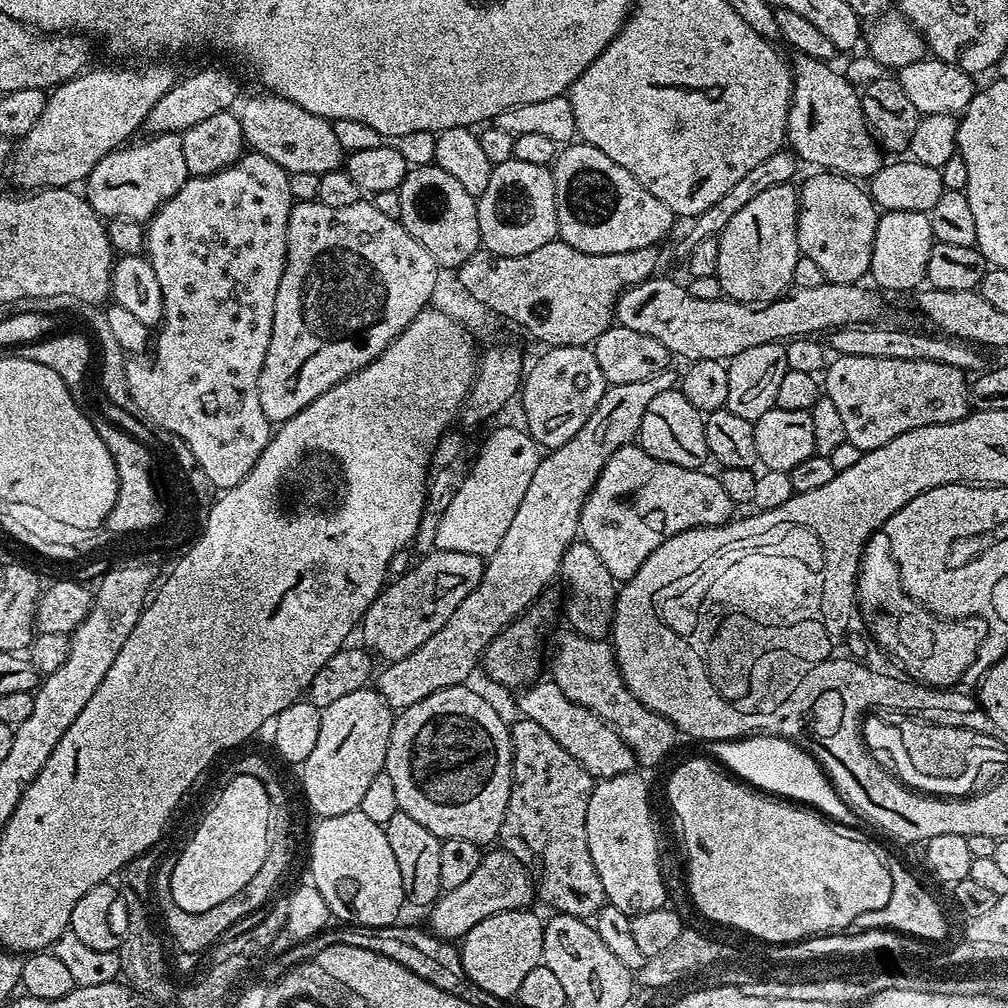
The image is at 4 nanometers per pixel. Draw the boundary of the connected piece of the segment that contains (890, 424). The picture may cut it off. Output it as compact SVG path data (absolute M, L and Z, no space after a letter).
M836 356L833 361L823 373L822 388L840 411L848 443L858 446L862 454L894 442L906 430L954 422L970 411L969 377L954 366L906 358Z

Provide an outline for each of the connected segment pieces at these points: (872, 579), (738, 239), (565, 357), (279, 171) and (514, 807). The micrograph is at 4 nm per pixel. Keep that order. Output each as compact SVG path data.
M878 531L868 541L864 544L864 549L860 555L860 565L858 566L858 574L856 575L856 607L860 610L860 618L863 624L863 627L866 629L867 635L871 637L874 641L875 647L883 650L897 665L901 664L903 671L907 673L913 681L919 682L921 684L928 685L929 688L943 688L945 690L951 689L953 686L956 686L956 683L963 678L964 675L968 672L968 667L973 667L976 664L976 656L980 653L980 647L982 642L988 636L988 624L981 618L981 616L966 616L962 620L946 620L938 616L932 615L932 613L927 612L924 607L918 602L914 602L906 594L906 590L902 586L900 581L900 575L898 574L898 566L894 562L892 557L892 551L890 550L890 538L886 538L884 531Z
M791 183L770 186L758 198L746 202L730 222L726 222L726 230L722 230L718 237L718 270L716 277L722 282L724 296L730 300L737 300L743 304L766 304L783 292L791 285L794 274L794 262L800 257L798 246L798 210L800 209L800 197L797 189Z
M549 347L548 352L536 365L527 369L522 380L522 391L518 400L524 403L526 431L541 449L551 450L570 442L578 430L594 414L594 406L602 398L606 381L591 347Z
M251 150L245 151L244 155L240 157L236 163L231 164L228 168L222 169L221 172L215 172L209 176L193 176L184 185L182 190L178 194L174 194L174 198L170 198L165 202L162 207L159 208L152 215L151 220L146 224L146 257L149 263L152 264L154 272L158 276L158 283L162 288L162 302L164 303L164 318L163 323L160 324L158 331L154 336L154 347L151 349L152 361L149 364L139 364L136 358L129 359L125 366L126 382L129 386L129 394L132 398L132 405L135 411L140 411L146 419L152 424L157 424L164 432L169 432L170 437L175 438L177 441L188 444L190 454L193 455L195 460L195 467L199 471L204 472L207 478L210 478L211 482L214 482L214 486L218 490L227 490L238 486L246 474L250 474L250 470L268 445L269 440L272 439L274 431L273 425L269 424L266 414L262 414L262 402L258 398L258 378L262 374L262 366L266 362L266 350L270 346L270 334L272 333L272 327L274 326L274 298L278 298L278 282L282 282L282 270L284 269L284 263L286 262L286 230L288 229L288 219L290 218L290 210L293 206L293 198L290 194L290 182L288 181L290 173L286 171L282 166L278 166L278 162L270 162L270 158L266 158L261 152L254 152Z
M523 718L511 725L512 734L512 785L510 802L506 806L506 818L502 829L503 835L520 836L520 840L540 859L540 880L538 876L538 896L552 907L551 911L565 916L576 916L579 920L595 917L606 904L602 890L602 878L594 870L590 858L590 846L586 838L586 806L594 787L591 776L577 760L570 758L538 722Z

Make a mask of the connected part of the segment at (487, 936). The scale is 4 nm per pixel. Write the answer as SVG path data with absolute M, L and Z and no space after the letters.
M532 910L499 912L478 922L474 930L462 937L458 948L465 974L472 983L492 996L515 997L518 986L522 986L522 978L526 978L526 974L534 970L534 966L542 963L544 925L545 921L539 920Z

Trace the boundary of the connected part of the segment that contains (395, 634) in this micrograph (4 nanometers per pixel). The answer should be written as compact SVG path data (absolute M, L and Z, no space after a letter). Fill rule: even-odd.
M432 550L429 556L422 557L405 576L398 577L393 584L391 581L380 593L380 597L366 610L362 621L363 647L379 659L381 656L381 661L384 662L401 660L406 658L406 654L414 654L414 650L418 650L418 646L422 646L426 638L438 634L438 630L446 626L450 614L454 614L458 606L462 606L462 598L466 598L466 594L470 594L470 590L478 586L484 573L484 565L485 561L474 554L462 554L454 550Z

